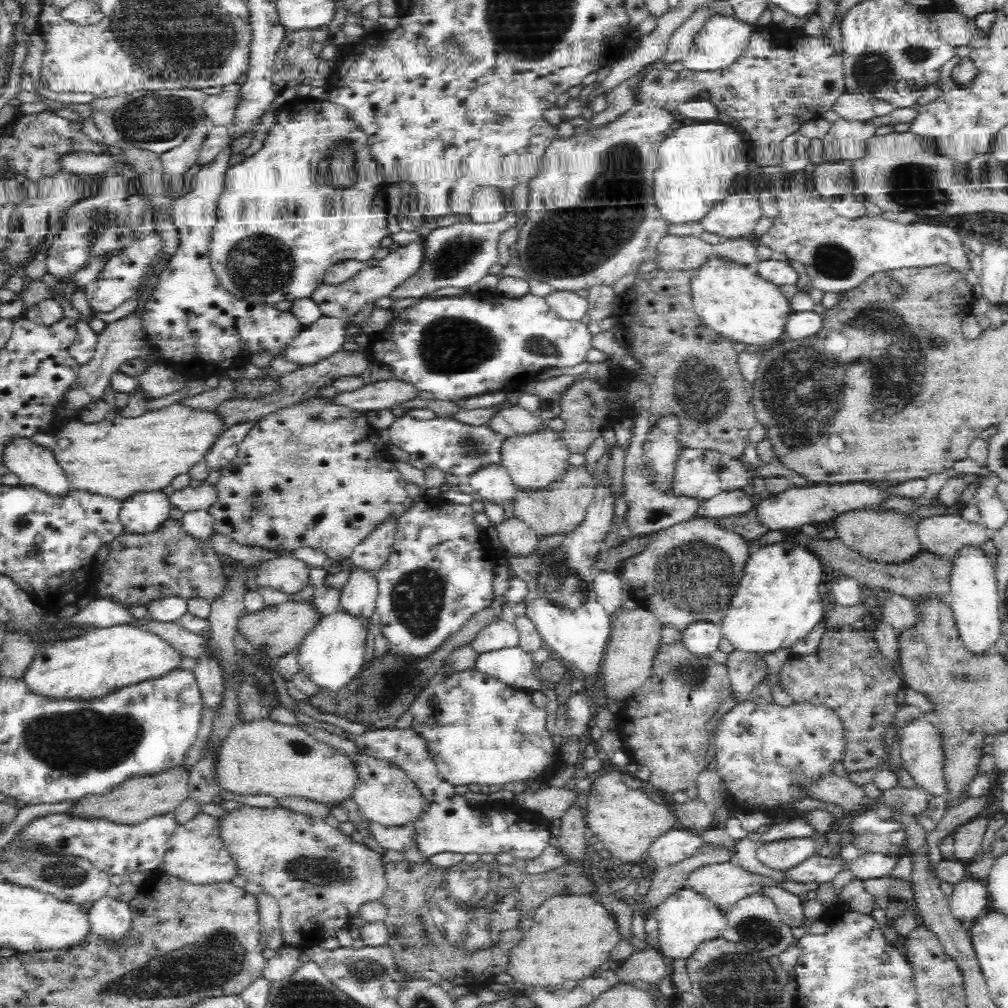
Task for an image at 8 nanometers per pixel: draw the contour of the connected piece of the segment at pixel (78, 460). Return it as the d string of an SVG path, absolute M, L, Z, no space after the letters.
M176 402L166 408L147 411L136 418L124 418L117 414L114 420L102 420L100 423L73 421L55 438L57 444L51 451L69 478L70 488L124 501L138 493L158 492L170 486L178 474L186 474L194 464L204 461L206 453L228 429L225 417L218 408L202 410Z

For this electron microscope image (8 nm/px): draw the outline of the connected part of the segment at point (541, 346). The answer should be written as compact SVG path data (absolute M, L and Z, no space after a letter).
M472 292L460 294L460 296L430 296L422 297L413 306L395 312L392 324L373 336L368 347L369 357L374 363L382 363L390 366L394 376L401 381L410 382L418 387L420 392L430 392L438 400L449 400L458 403L460 400L480 396L480 394L494 391L512 392L516 389L526 389L530 382L536 380L542 368L566 368L566 366L576 366L586 361L586 354L592 350L592 334L588 331L586 324L581 321L567 321L560 318L546 302L545 298L532 293L525 294L520 298L506 298L496 296L490 300L476 300Z

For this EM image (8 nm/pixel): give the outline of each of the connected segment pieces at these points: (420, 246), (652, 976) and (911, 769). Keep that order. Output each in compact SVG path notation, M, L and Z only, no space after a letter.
M424 238L410 242L407 245L394 245L389 254L372 267L367 268L361 274L354 276L349 282L337 286L322 284L312 293L311 299L318 304L322 314L327 317L344 318L357 314L362 307L372 303L378 298L389 296L398 289L406 280L414 277L426 262L426 243Z
M647 941L646 948L636 948L631 956L621 961L615 973L620 983L644 980L650 984L657 984L666 977L668 962L657 945Z
M923 716L906 724L899 731L899 747L902 766L914 779L918 787L924 789L931 796L943 796L945 782L943 779L943 762L941 740L932 719Z

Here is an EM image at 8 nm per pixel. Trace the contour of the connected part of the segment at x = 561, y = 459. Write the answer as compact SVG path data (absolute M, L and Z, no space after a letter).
M547 422L547 430L540 432L540 434L530 434L530 436L512 436L504 438L504 444L501 448L501 462L500 464L507 470L512 482L519 488L524 490L526 494L544 492L548 486L556 484L571 465L568 463L571 452L562 442L560 433L550 431L549 422Z

